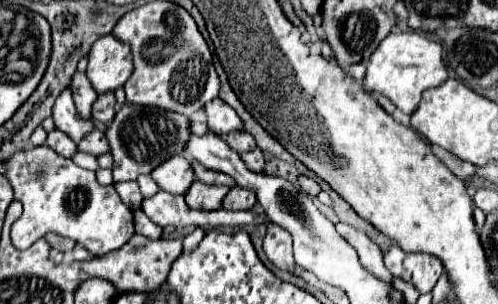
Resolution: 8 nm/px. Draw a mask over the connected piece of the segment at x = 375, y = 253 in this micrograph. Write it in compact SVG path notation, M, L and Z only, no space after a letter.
M338 222L336 230L342 238L348 240L348 244L352 244L356 248L364 268L368 268L380 280L392 282L392 276L390 276L390 272L388 272L388 268L384 266L384 260L382 260L382 250L362 230L352 230L352 226L344 224L344 222Z

